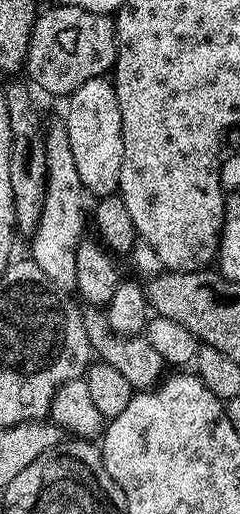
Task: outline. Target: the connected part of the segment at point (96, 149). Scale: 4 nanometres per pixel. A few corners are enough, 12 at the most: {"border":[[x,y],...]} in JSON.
{"border":[[108,77],[63,115],[86,191],[118,193],[121,109]]}

